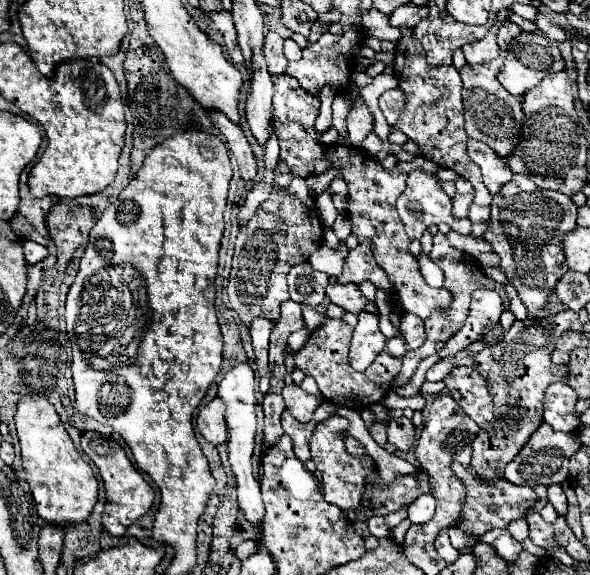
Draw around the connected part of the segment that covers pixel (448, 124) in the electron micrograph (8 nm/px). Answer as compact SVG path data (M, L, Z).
M399 28L401 40L395 50L395 64L393 72L399 80L401 90L407 96L407 106L403 108L397 124L393 130L405 132L413 142L417 142L421 154L435 162L437 166L455 170L461 178L469 180L475 188L475 200L469 210L471 222L485 222L489 220L491 208L491 194L487 192L479 168L469 160L467 148L467 132L463 130L463 106L461 106L461 76L455 66L431 66L425 62L425 50L417 50L417 38L413 28Z

